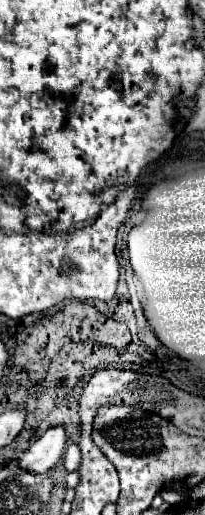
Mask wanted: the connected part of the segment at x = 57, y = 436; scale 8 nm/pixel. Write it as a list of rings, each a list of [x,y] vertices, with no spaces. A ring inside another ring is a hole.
[[[63,426],[49,428],[37,442],[33,442],[19,458],[19,466],[25,470],[37,470],[37,474],[47,474],[59,464],[67,448],[67,432]]]

